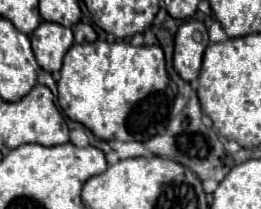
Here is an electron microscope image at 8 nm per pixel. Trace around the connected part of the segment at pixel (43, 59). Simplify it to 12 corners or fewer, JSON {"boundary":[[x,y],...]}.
{"boundary":[[43,21],[31,33],[41,69],[55,73],[73,45],[73,31]]}

